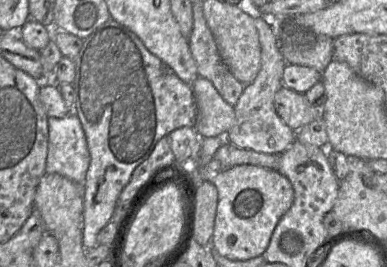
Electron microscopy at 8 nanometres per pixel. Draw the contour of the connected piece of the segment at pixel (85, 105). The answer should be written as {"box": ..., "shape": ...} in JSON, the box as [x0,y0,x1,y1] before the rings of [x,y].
{"box":[73,18,197,250],"shape":[[[112,18],[83,39],[73,61],[74,113],[81,122],[90,153],[90,165],[83,182],[82,214],[82,242],[87,250],[97,245],[98,233],[111,221],[121,191],[134,169],[148,158],[156,143],[177,128],[195,127],[197,104],[191,84],[181,80],[171,67],[151,53],[134,32]]]}

